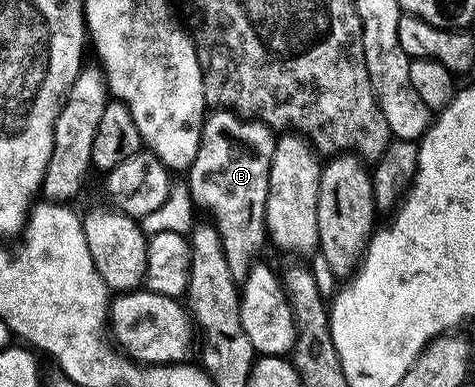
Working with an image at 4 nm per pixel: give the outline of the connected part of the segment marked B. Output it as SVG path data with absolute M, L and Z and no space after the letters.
M213 110L206 117L201 129L199 152L195 152L195 160L187 171L189 195L193 197L194 207L209 210L211 224L219 232L223 252L227 256L227 268L231 268L231 276L244 280L249 270L258 261L257 253L267 246L265 232L265 209L267 208L267 188L271 172L271 156L275 152L277 138L274 131L262 122L252 118L242 118L231 110Z

